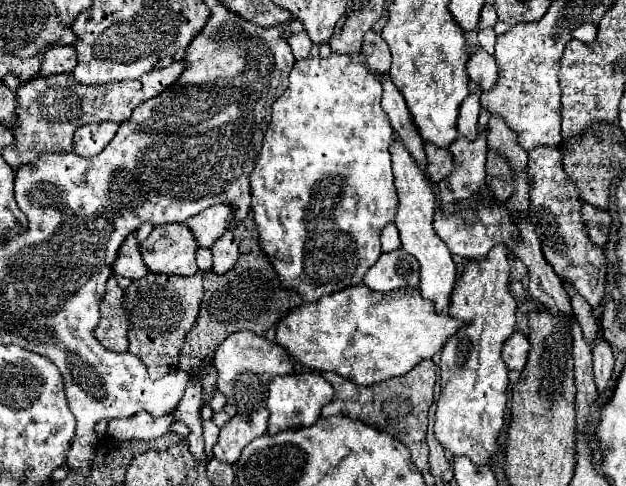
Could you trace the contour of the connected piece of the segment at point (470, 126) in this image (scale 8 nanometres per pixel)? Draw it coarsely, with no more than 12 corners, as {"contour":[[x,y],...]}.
{"contour":[[469,82],[457,130],[467,140],[477,138],[481,88]]}

